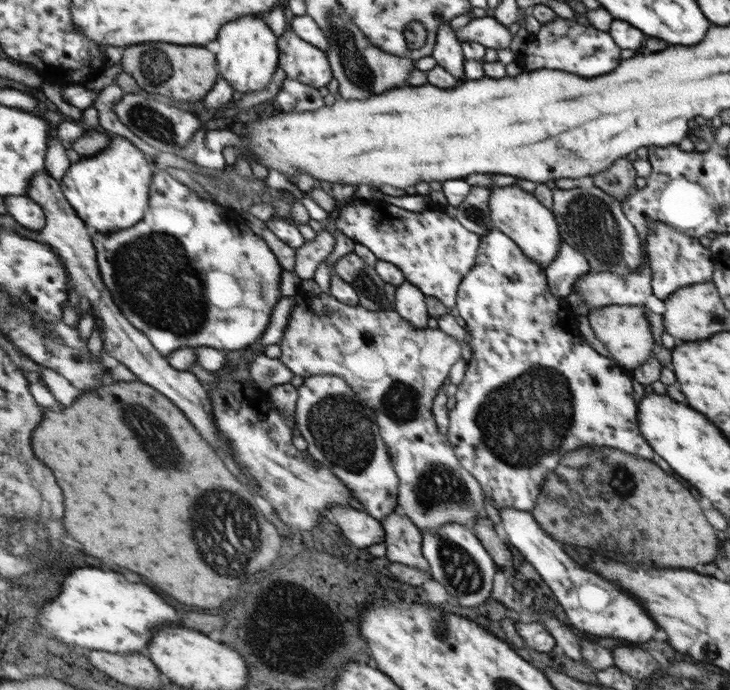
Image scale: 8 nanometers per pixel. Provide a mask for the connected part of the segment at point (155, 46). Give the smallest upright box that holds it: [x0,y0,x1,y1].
[121,42,217,100]

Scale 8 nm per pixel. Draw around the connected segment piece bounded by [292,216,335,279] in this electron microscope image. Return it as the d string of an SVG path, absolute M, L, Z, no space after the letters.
M328 216L322 221L322 230L316 232L312 240L305 240L299 248L295 249L292 271L295 272L300 279L312 278L317 265L319 265L321 261L325 261L327 256L333 251L335 239L333 239L333 234L325 229L324 224L327 222L329 222Z

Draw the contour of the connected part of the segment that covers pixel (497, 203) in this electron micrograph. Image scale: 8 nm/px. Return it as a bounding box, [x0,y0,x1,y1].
[489,185,560,265]

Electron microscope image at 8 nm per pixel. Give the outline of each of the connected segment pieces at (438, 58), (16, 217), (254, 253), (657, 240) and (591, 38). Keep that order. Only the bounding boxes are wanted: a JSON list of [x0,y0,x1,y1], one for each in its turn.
[[431,21,463,78],[6,196,47,232],[91,170,282,356],[645,221,713,300],[518,17,619,78]]

